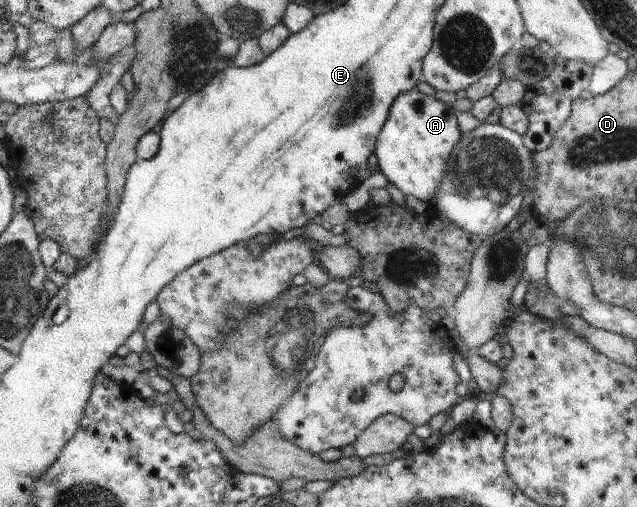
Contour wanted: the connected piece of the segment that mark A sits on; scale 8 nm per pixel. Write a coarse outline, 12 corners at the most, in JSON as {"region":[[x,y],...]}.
{"region":[[417,88],[391,105],[374,153],[432,204],[462,136],[452,105]]}

